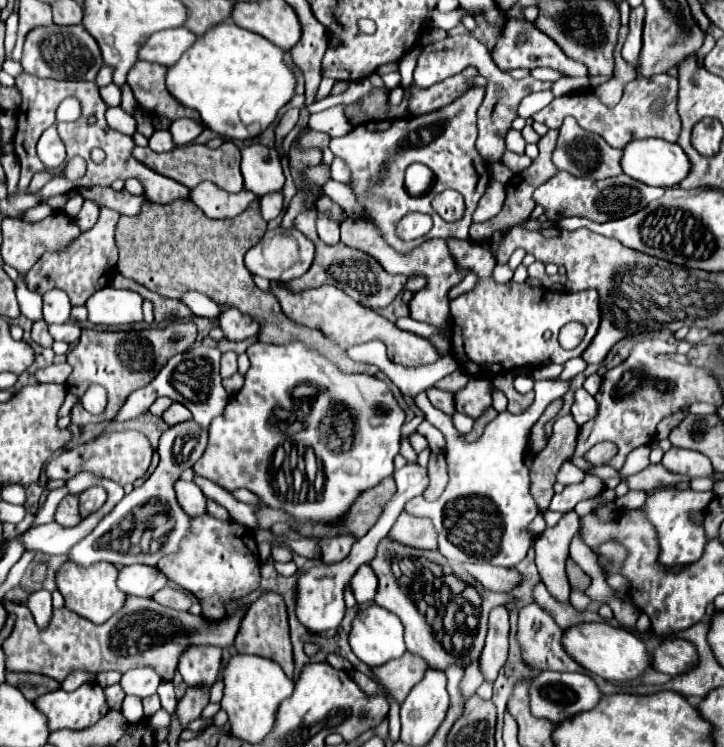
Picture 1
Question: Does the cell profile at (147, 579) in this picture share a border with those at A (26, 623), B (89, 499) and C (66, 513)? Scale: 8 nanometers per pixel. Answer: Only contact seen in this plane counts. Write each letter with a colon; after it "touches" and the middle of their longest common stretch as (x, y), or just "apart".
A: touches (140, 596)
B: apart
C: apart

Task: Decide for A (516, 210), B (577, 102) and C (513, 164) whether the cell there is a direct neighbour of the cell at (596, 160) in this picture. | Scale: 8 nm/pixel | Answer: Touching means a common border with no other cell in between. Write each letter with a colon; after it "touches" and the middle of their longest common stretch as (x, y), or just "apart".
A: touches (553, 152)
B: touches (590, 131)
C: apart

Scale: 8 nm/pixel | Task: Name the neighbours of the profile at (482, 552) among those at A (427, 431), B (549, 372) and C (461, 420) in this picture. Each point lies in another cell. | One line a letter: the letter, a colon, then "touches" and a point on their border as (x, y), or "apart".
A: touches (441, 432)
B: touches (543, 379)
C: touches (454, 426)

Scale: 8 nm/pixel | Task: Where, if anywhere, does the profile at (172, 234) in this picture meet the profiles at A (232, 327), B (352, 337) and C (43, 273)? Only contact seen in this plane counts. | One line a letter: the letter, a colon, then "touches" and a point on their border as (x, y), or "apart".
A: touches (245, 313)
B: touches (302, 324)
C: touches (116, 245)

